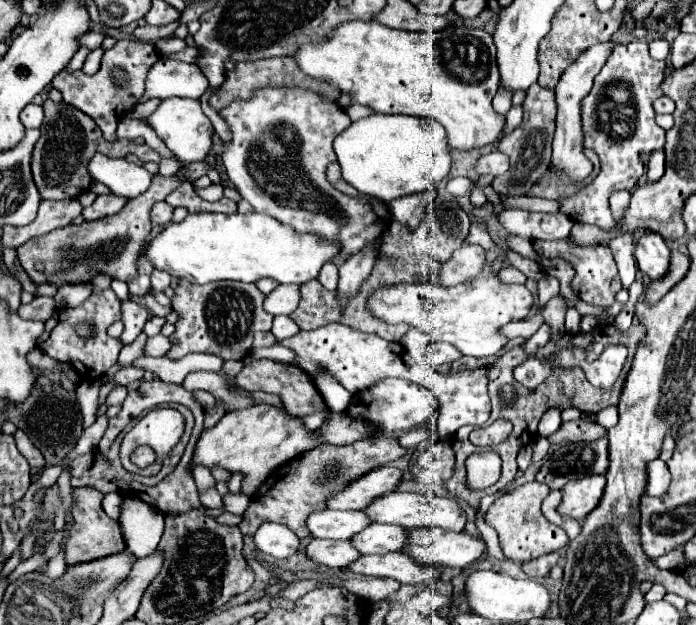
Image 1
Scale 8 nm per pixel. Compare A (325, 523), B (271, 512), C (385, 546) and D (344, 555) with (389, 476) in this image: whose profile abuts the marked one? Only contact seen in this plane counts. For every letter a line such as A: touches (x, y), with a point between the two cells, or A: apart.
A: touches (343, 510)
B: touches (354, 479)
C: apart
D: apart

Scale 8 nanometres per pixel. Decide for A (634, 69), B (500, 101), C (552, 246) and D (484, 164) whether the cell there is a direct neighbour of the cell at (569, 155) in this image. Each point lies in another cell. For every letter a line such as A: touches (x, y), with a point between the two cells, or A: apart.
A: touches (588, 93)
B: apart
C: apart
D: apart

